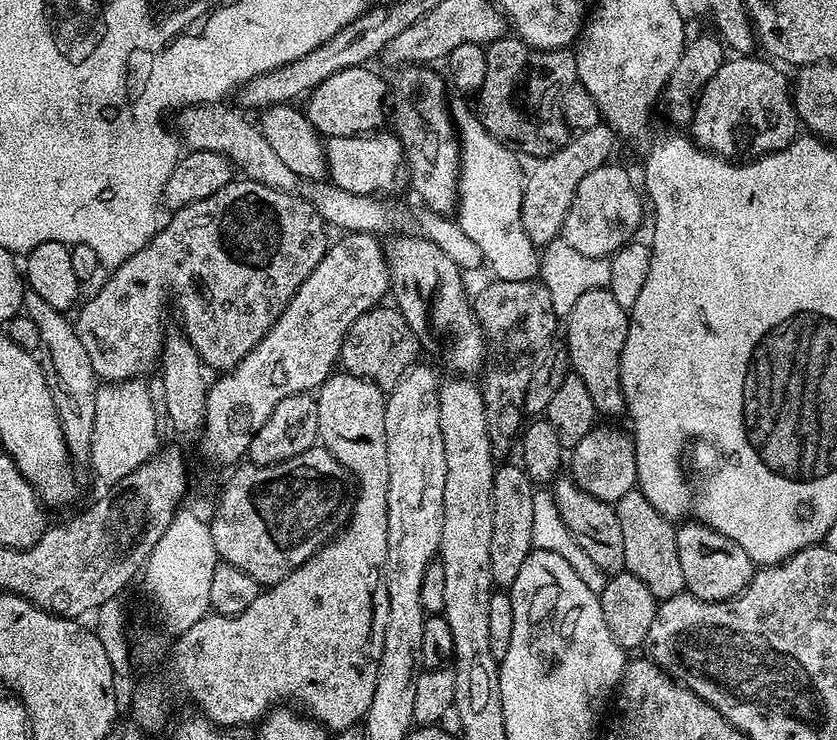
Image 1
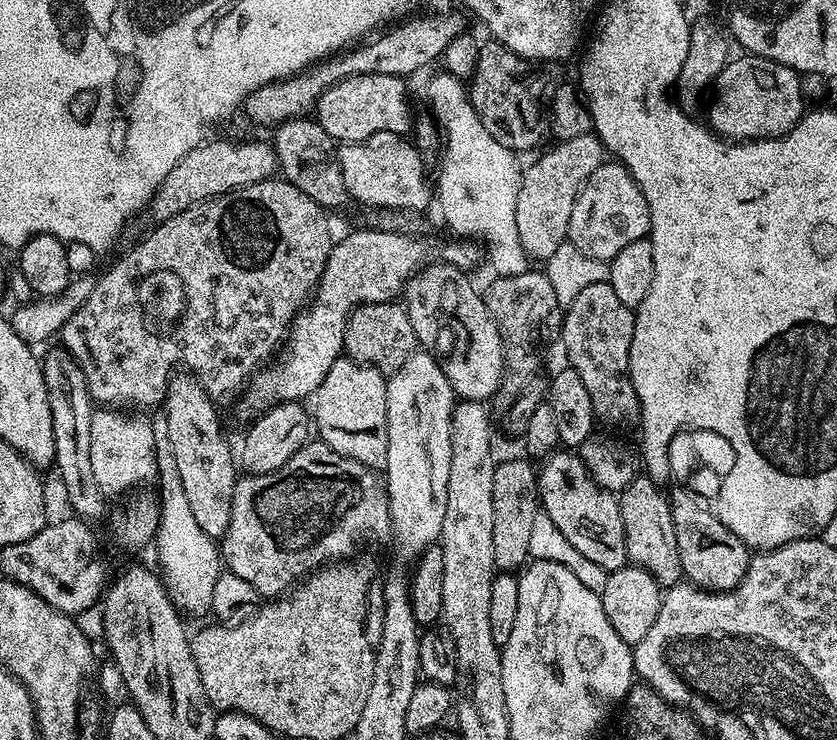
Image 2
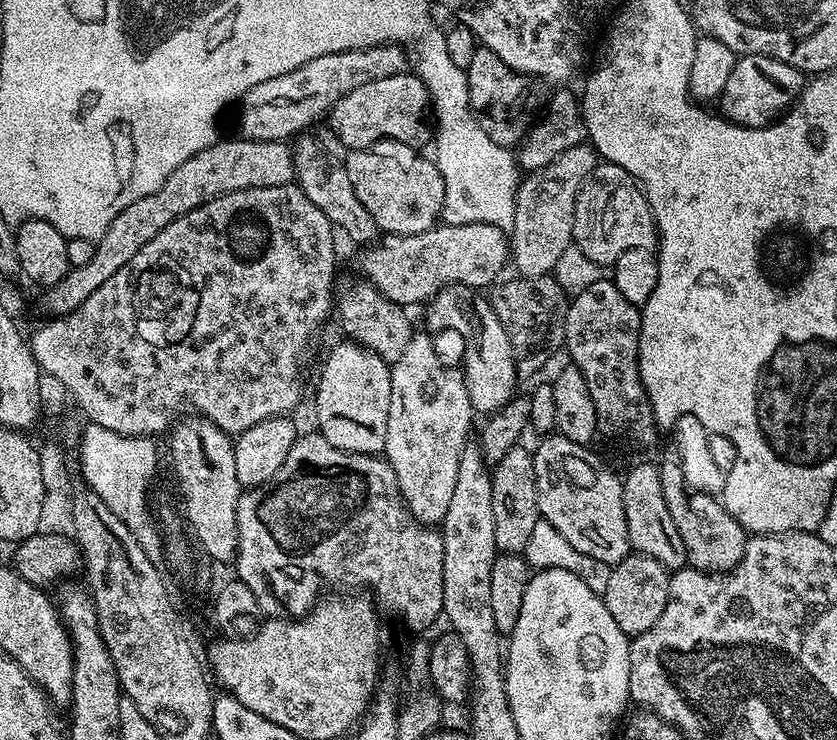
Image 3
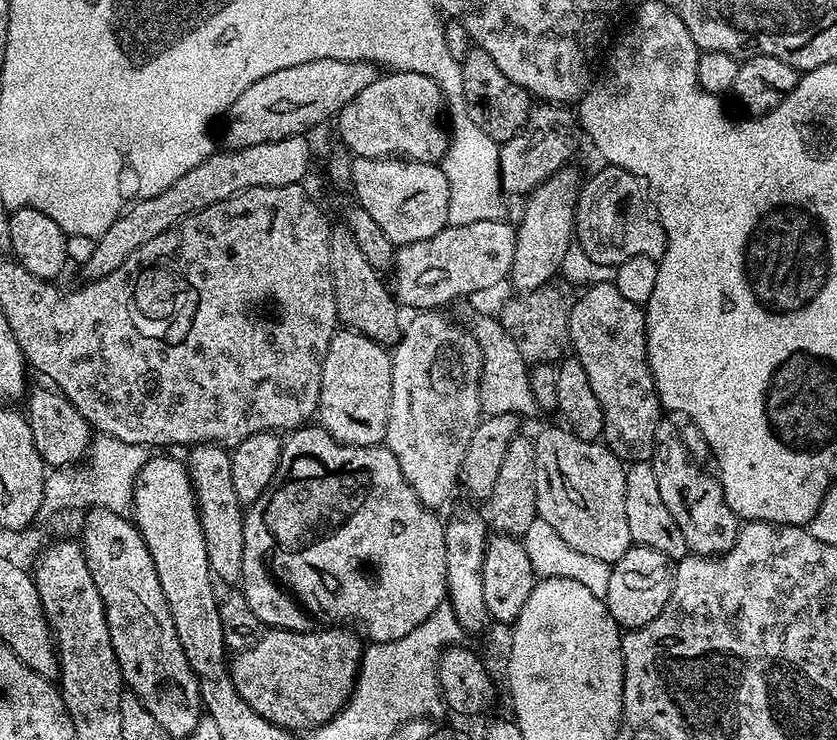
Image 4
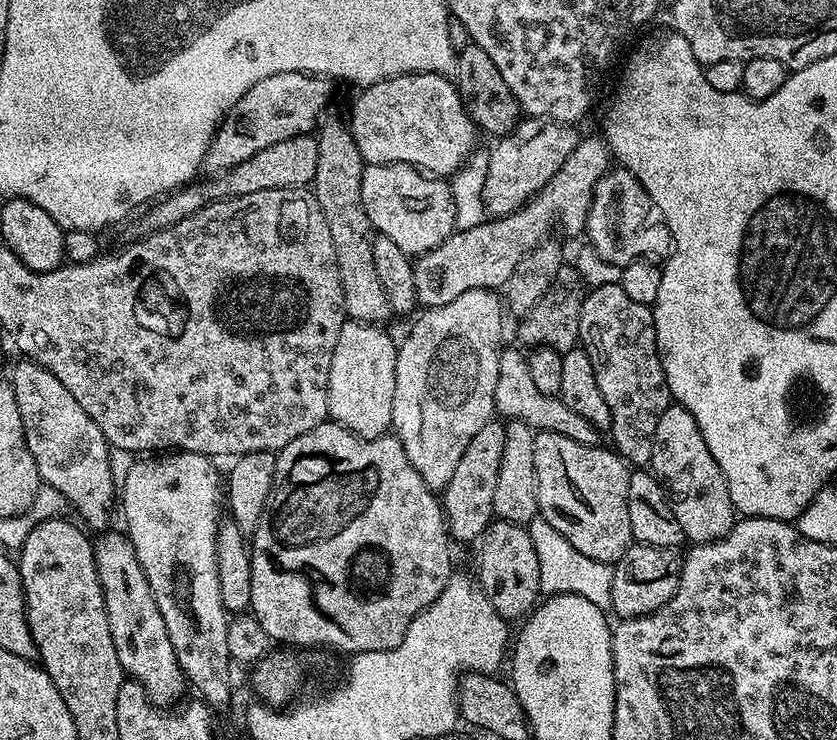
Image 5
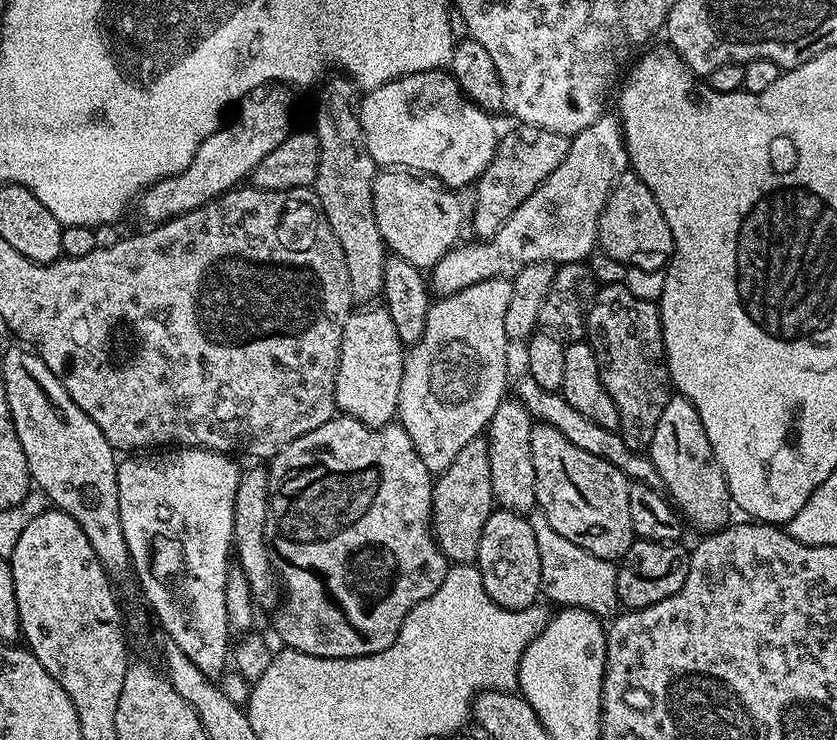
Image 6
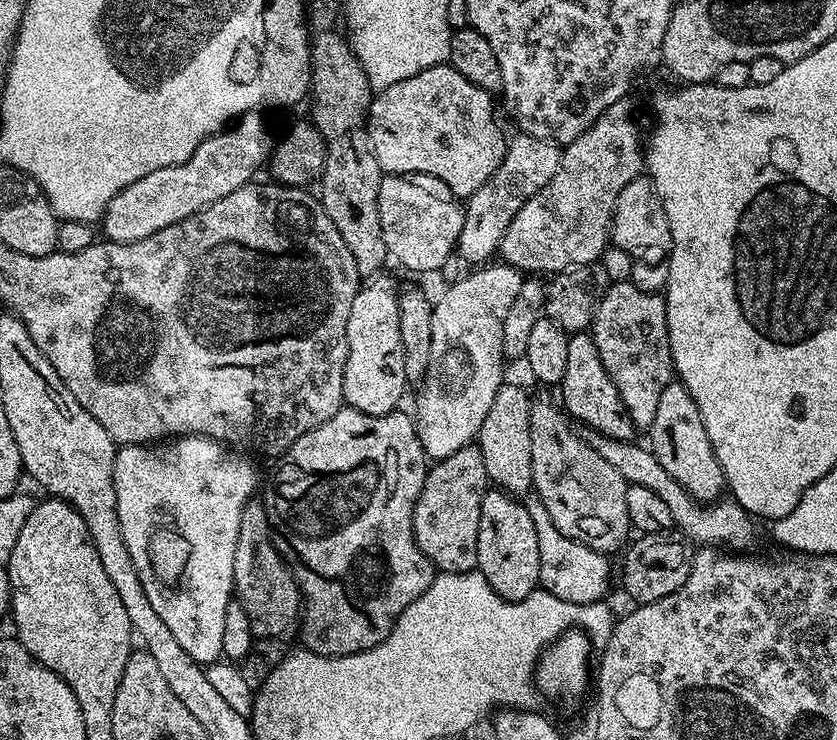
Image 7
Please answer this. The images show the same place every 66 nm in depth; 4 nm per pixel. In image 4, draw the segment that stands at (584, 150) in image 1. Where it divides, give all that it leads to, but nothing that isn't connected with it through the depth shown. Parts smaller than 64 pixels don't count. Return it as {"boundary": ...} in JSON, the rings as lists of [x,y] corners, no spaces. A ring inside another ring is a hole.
{"boundary":[[[565,166],[529,192],[523,201],[524,213],[520,216],[520,224],[515,225],[514,262],[508,271],[508,280],[517,293],[538,290],[561,275],[566,250],[574,240],[576,197],[581,187],[582,176],[572,166]]]}

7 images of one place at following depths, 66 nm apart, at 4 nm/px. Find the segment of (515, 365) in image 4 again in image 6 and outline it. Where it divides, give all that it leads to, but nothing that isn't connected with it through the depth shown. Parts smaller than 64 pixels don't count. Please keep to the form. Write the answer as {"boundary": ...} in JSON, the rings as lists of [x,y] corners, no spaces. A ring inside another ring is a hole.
{"boundary":[[[527,374],[521,376],[521,380],[517,384],[515,381],[514,396],[515,399],[524,403],[526,410],[532,415],[533,421],[554,426],[554,430],[562,430],[562,434],[566,434],[566,438],[570,438],[570,442],[574,442],[574,446],[578,446],[578,450],[586,450],[590,454],[594,454],[594,458],[602,458],[606,462],[610,462],[610,466],[614,466],[621,474],[627,476],[629,481],[644,484],[647,488],[663,489],[664,483],[652,459],[644,452],[636,452],[630,446],[626,446],[626,442],[617,429],[598,426],[598,422],[586,418],[586,414],[578,414],[578,410],[574,410],[574,406],[570,406],[570,402],[566,402],[566,398],[560,392],[542,390],[538,386],[538,382],[534,382],[531,376]]]}

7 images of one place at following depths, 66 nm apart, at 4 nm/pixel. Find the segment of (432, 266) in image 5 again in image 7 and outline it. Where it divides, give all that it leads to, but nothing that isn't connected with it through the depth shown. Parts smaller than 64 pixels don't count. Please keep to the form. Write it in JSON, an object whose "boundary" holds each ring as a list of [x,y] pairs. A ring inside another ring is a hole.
{"boundary":[[[627,99],[614,102],[614,106],[607,108],[591,128],[563,145],[554,178],[550,178],[550,182],[546,182],[546,186],[528,199],[518,214],[514,214],[514,222],[510,222],[500,243],[498,256],[503,263],[520,269],[524,274],[555,274],[578,264],[594,264],[601,259],[610,244],[614,202],[618,202],[622,186],[645,171],[642,132],[640,136],[640,128],[631,116],[632,108],[628,103]]]}

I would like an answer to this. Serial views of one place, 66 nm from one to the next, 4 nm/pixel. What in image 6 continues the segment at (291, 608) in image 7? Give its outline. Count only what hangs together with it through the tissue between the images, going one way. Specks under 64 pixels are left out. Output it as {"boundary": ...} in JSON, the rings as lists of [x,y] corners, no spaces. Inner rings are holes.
{"boundary":[[[245,467],[240,474],[238,482],[238,494],[234,498],[234,530],[232,531],[232,542],[234,545],[234,558],[238,563],[242,574],[246,574],[246,582],[250,584],[250,594],[252,603],[257,609],[275,609],[281,603],[282,585],[274,569],[274,557],[268,546],[266,538],[266,518],[268,517],[268,468],[247,468]]]}

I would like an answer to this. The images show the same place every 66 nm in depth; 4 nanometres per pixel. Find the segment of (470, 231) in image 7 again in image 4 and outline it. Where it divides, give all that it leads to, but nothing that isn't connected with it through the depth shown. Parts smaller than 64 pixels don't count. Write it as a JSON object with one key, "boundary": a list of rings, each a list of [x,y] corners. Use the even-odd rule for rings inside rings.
{"boundary":[[[547,102],[533,107],[532,115],[524,123],[522,131],[500,144],[501,189],[509,197],[527,197],[546,178],[571,161],[568,159],[580,148],[580,136],[582,140],[580,118],[571,107]]]}

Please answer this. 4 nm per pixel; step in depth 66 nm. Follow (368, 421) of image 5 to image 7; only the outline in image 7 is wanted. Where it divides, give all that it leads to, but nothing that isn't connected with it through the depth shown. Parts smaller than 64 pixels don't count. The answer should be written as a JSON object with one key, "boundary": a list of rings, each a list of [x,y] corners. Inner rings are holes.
{"boundary":[[[377,274],[361,283],[346,322],[348,353],[346,374],[342,374],[344,403],[371,416],[397,411],[401,407],[404,388],[409,387],[406,358],[402,354],[402,333],[398,326],[398,287],[390,277],[384,275]]]}

